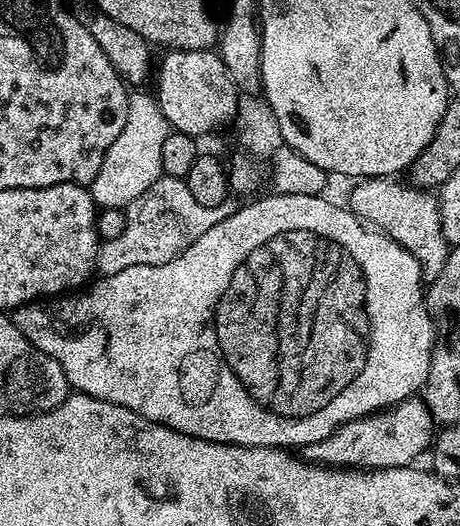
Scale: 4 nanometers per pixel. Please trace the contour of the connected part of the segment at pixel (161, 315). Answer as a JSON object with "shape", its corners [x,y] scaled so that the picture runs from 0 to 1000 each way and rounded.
{"shape":[[[596,365],[583,369],[583,376],[563,376],[557,384],[546,384],[539,392],[524,394],[513,407],[496,405],[472,426],[463,426],[463,433],[454,433],[454,441],[446,441],[446,449],[437,449],[437,456],[428,456],[417,468],[402,471],[398,483],[385,485],[383,490],[367,494],[359,502],[272,510],[252,521],[222,523],[213,530],[217,536],[200,534],[187,548],[157,557],[157,567],[146,567],[150,563],[120,563],[109,570],[70,572],[61,580],[41,584],[37,589],[37,599],[41,599],[41,605],[37,603],[37,618],[43,631],[83,665],[98,669],[115,684],[124,684],[124,692],[133,692],[133,700],[146,717],[146,732],[157,743],[193,757],[228,760],[235,770],[263,768],[263,776],[280,776],[293,787],[304,787],[315,798],[348,802],[350,808],[365,810],[372,817],[383,817],[396,825],[417,825],[422,833],[443,833],[457,840],[504,840],[517,848],[602,848],[609,852],[643,852],[641,848],[652,848],[652,852],[665,852],[678,848],[685,840],[707,837],[733,812],[748,810],[752,802],[765,802],[772,795],[789,795],[796,787],[822,787],[826,779],[854,774],[865,764],[878,764],[883,757],[904,755],[928,726],[933,692],[937,690],[937,663],[943,662],[950,641],[946,608],[937,603],[937,591],[928,587],[924,544],[915,534],[911,496],[878,468],[857,460],[846,447],[791,426],[774,407],[765,407],[761,399],[743,390],[737,390],[739,394],[726,392],[711,378],[711,373],[689,369],[600,369]]]}

